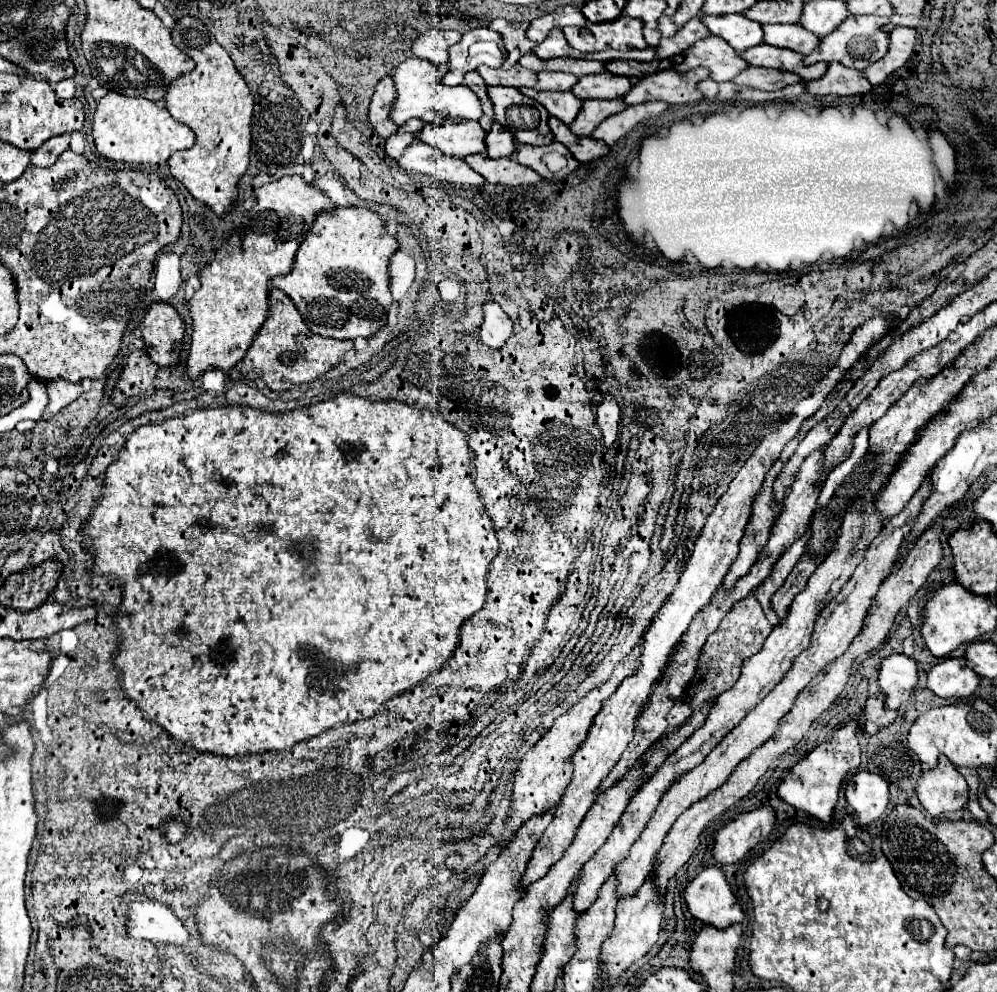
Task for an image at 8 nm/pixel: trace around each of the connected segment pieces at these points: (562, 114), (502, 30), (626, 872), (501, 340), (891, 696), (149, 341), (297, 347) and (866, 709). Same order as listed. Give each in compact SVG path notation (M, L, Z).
M520 89L526 97L536 99L540 105L546 107L546 111L560 119L564 125L574 121L574 117L580 111L582 101L572 91L536 91L536 89Z
M494 19L488 25L492 31L498 31L504 39L508 57L504 61L504 69L510 69L518 63L518 59L522 55L526 55L528 51L532 51L536 47L536 43L530 43L530 39L526 39L526 27L528 23L516 23L516 21L506 21L506 19Z
M926 477L924 485L920 487L920 491L910 499L910 503L902 509L902 513L898 513L890 525L886 525L880 535L868 545L864 561L856 567L856 571L852 573L852 577L848 579L848 583L840 589L840 593L824 607L822 615L816 619L814 631L812 631L812 639L808 649L804 649L792 663L790 671L784 675L784 679L752 709L748 711L748 715L730 731L730 735L726 735L726 739L722 739L722 743L718 743L708 755L706 759L694 767L692 771L688 771L680 783L674 783L670 787L670 791L664 793L664 797L660 799L660 805L656 807L652 819L648 821L646 829L642 831L642 835L634 841L634 845L630 847L630 853L626 859L622 859L616 867L614 867L614 877L616 877L616 897L626 899L636 895L636 891L642 887L642 883L646 881L648 873L650 873L650 863L654 861L654 855L658 851L658 847L662 845L662 839L666 837L666 833L670 831L670 827L674 825L674 821L698 799L704 799L708 793L712 793L714 789L718 789L728 777L730 773L736 769L736 765L746 759L754 749L758 749L762 743L766 743L766 739L770 739L770 735L774 735L780 719L790 711L790 707L794 705L794 699L798 697L798 693L818 675L822 673L822 667L826 667L826 663L830 663L830 659L836 659L838 655L842 655L842 651L846 651L846 647L850 645L850 639L854 639L854 635L858 635L858 627L862 627L862 619L866 615L866 607L870 607L870 599L874 599L874 591L882 585L882 581L892 573L892 569L898 565L898 547L902 545L902 539L906 537L906 533L910 533L910 527L914 525L914 519L926 499L930 491L930 477Z
M484 301L482 311L484 311L484 321L480 325L478 335L482 343L488 345L490 349L500 349L512 335L512 321L494 301Z
M890 655L882 659L878 687L884 693L886 709L898 709L916 687L916 661L908 655Z
M152 303L140 323L140 333L148 357L158 367L178 363L180 343L184 337L184 321L168 303Z
M276 287L270 289L268 301L270 307L266 321L254 337L244 359L236 365L236 371L242 377L262 379L268 385L268 389L276 393L288 391L294 385L310 383L318 375L330 371L342 359L342 353L352 349L352 341L338 341L310 333L310 329L304 327L304 321L298 315L294 303L290 303L290 299L286 299L286 295L282 295L282 291L278 291Z
M882 693L880 699L874 699L874 695L870 695L862 707L862 715L864 715L864 725L862 731L868 735L874 735L874 723L882 723L882 727L890 725L896 719L896 711L886 711L882 705Z

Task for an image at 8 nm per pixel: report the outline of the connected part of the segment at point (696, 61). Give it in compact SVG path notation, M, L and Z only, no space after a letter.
M710 35L688 47L684 51L684 61L674 69L686 73L694 67L706 67L710 71L710 79L722 83L722 81L732 81L734 75L744 71L746 63L738 59L738 53L724 39Z

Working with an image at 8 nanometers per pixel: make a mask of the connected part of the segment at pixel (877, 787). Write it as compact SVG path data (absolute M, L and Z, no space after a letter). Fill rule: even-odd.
M858 771L844 789L856 825L874 823L888 807L888 783L870 771Z

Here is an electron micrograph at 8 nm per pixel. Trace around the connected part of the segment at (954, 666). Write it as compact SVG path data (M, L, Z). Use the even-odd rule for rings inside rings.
M948 657L942 663L930 667L926 687L942 699L958 701L970 697L976 691L978 681L980 677L974 675L970 667L966 667L964 659Z

